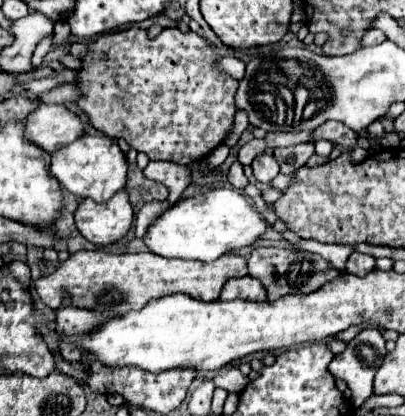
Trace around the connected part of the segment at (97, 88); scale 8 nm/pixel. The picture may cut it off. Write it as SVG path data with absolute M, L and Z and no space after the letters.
M128 28L124 32L116 32L116 34L108 34L108 36L100 36L98 40L94 40L90 44L90 54L82 60L82 70L80 70L80 90L82 90L82 98L78 100L78 106L88 114L90 122L94 124L96 130L104 132L110 138L124 138L132 148L136 148L138 152L148 154L150 160L168 160L168 162L176 162L176 164L188 164L190 160L200 160L206 158L214 148L218 148L228 134L234 130L234 114L236 114L236 90L238 90L238 80L220 74L218 70L212 68L214 60L218 56L214 54L214 50L210 48L210 44L194 34L194 32L180 32L178 28L164 28L156 38L150 38L148 32L144 28Z

